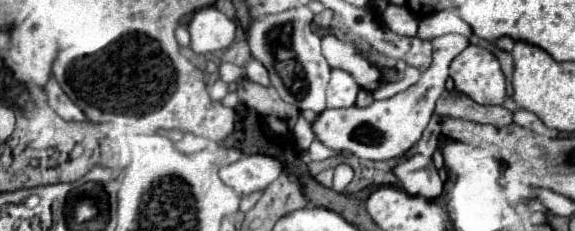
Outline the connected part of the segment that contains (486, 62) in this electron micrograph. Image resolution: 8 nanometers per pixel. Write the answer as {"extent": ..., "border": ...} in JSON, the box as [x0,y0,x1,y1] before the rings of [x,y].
{"extent":[450,45,506,105],"border":[[[468,45],[458,57],[454,57],[452,63],[450,63],[450,77],[454,79],[456,89],[460,93],[466,93],[468,97],[472,97],[476,103],[482,105],[487,105],[483,103],[502,105],[502,101],[506,97],[506,79],[504,79],[504,73],[500,69],[500,63],[484,47]]]}

